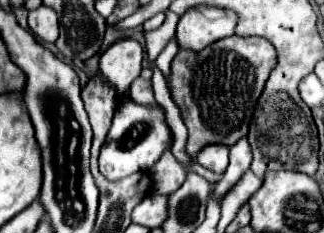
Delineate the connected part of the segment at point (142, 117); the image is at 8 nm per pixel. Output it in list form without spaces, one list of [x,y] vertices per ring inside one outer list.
[[[127,97],[117,107],[115,117],[113,117],[113,125],[109,129],[109,135],[107,135],[107,141],[101,147],[99,171],[109,181],[123,179],[135,171],[147,171],[159,161],[159,157],[165,153],[165,149],[171,147],[171,143],[173,143],[171,139],[173,139],[173,135],[171,135],[167,121],[165,121],[163,107],[161,109],[149,109],[147,105],[137,105],[131,97]]]

